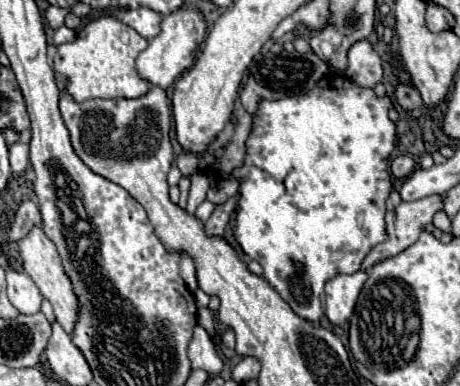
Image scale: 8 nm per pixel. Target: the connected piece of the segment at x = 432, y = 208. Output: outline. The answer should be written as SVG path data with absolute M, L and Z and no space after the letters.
M429 195L429 197L413 201L413 203L399 203L395 207L395 211L387 213L387 217L385 217L387 241L383 241L371 249L371 253L363 259L361 269L369 271L381 259L393 257L397 253L401 253L405 247L413 245L419 239L425 225L429 225L433 221L433 215L441 209L443 209L441 195Z

